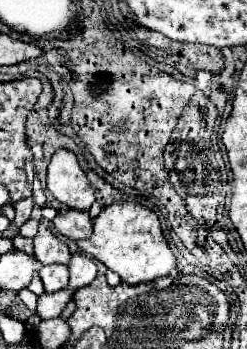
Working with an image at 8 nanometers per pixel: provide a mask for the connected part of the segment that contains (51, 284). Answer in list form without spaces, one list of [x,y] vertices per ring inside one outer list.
[[[49,264],[39,270],[45,292],[57,292],[69,286],[69,270],[63,264]]]

